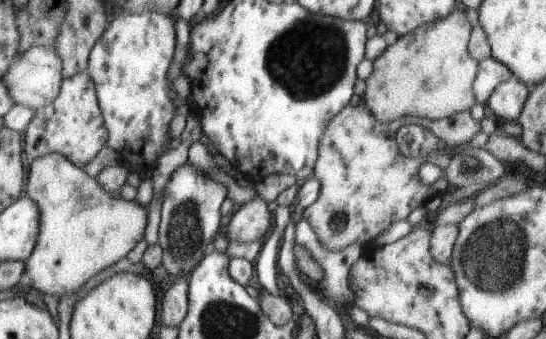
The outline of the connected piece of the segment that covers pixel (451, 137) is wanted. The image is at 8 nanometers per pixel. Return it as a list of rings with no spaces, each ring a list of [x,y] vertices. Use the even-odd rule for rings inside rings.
[[[363,101],[359,102],[357,106],[347,105],[335,118],[332,118],[321,135],[314,166],[314,177],[320,182],[320,191],[317,200],[304,210],[303,215],[303,218],[313,228],[319,242],[327,250],[338,251],[348,244],[361,244],[364,247],[373,245],[377,236],[391,224],[399,220],[406,220],[412,210],[430,201],[434,196],[443,196],[446,193],[449,182],[445,176],[431,185],[423,184],[419,178],[419,168],[424,162],[431,162],[445,169],[450,163],[450,158],[445,152],[415,158],[401,154],[396,141],[396,132],[399,127],[409,121],[425,126],[429,132],[440,138],[444,147],[459,146],[462,144],[462,140],[473,138],[482,130],[480,122],[473,119],[470,111],[452,114],[451,117],[439,120],[422,121],[417,118],[403,117],[392,123],[383,124],[373,116]]]

